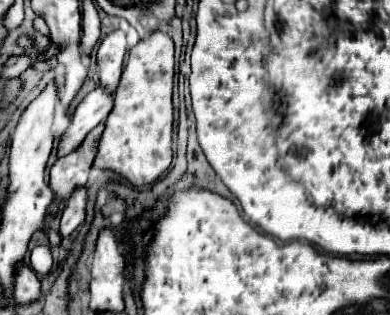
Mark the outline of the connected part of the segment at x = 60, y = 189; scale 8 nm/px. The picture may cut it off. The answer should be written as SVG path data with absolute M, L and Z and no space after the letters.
M101 121L83 141L83 145L73 151L71 155L67 155L67 159L59 159L53 163L51 167L51 179L49 179L49 187L55 193L53 203L47 209L47 215L55 217L57 213L63 211L65 203L69 201L69 197L73 195L73 191L77 187L83 187L89 179L89 169L93 165L93 159L97 155L97 145L99 139L105 131L105 121Z

